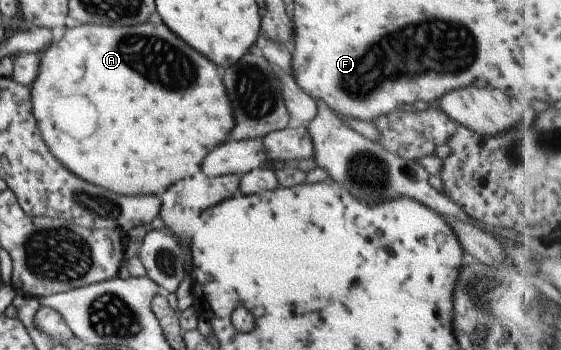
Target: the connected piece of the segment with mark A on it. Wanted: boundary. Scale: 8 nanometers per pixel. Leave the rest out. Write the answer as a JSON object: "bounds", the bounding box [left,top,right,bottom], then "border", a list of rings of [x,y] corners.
{"bounds":[31,21,234,196],"border":[[[146,21],[139,25],[79,25],[67,29],[64,35],[48,45],[39,59],[39,65],[31,90],[31,113],[35,118],[37,129],[40,131],[42,140],[46,143],[48,150],[53,154],[61,165],[64,165],[73,175],[92,182],[100,188],[112,191],[119,195],[136,196],[154,195],[160,196],[166,188],[176,185],[176,182],[186,180],[188,176],[196,174],[202,162],[202,156],[218,146],[222,140],[226,140],[234,126],[234,116],[228,98],[224,96],[222,78],[218,76],[218,70],[212,62],[208,62],[203,54],[197,53],[191,46],[180,40],[166,25],[160,22]]]}

